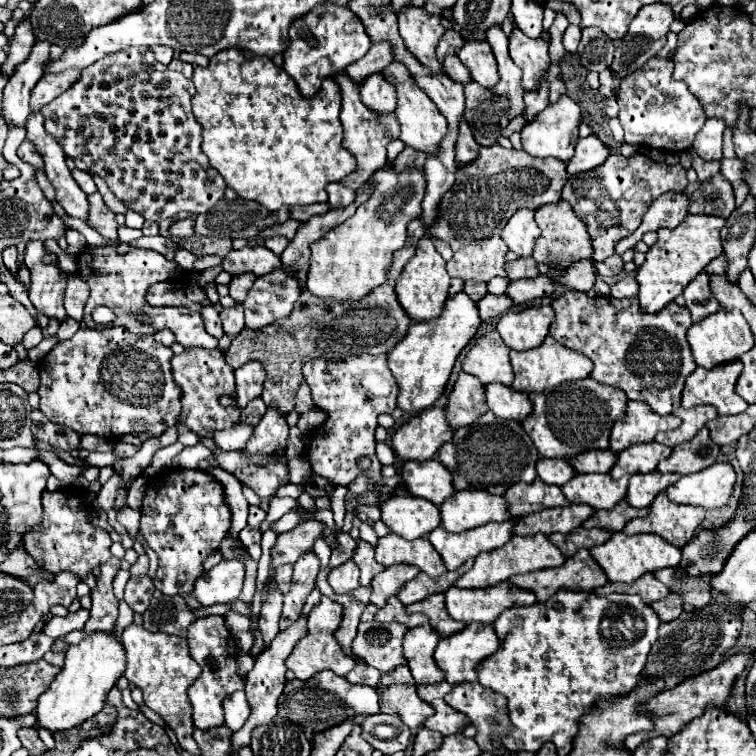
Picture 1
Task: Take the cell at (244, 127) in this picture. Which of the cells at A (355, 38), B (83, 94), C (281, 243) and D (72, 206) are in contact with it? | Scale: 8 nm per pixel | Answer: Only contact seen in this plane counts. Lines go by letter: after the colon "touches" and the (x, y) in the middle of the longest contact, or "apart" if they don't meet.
A: touches (298, 88)
B: touches (201, 136)
C: apart
D: apart

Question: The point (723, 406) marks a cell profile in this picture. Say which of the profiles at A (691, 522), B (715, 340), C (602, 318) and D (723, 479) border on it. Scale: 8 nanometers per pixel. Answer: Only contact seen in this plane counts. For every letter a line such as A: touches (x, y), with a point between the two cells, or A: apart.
A: apart
B: touches (719, 365)
C: touches (684, 386)
D: apart

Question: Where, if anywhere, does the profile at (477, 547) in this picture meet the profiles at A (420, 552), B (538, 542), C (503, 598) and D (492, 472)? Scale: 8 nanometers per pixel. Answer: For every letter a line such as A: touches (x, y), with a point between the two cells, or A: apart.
A: touches (438, 553)
B: touches (496, 548)
C: apart
D: apart

